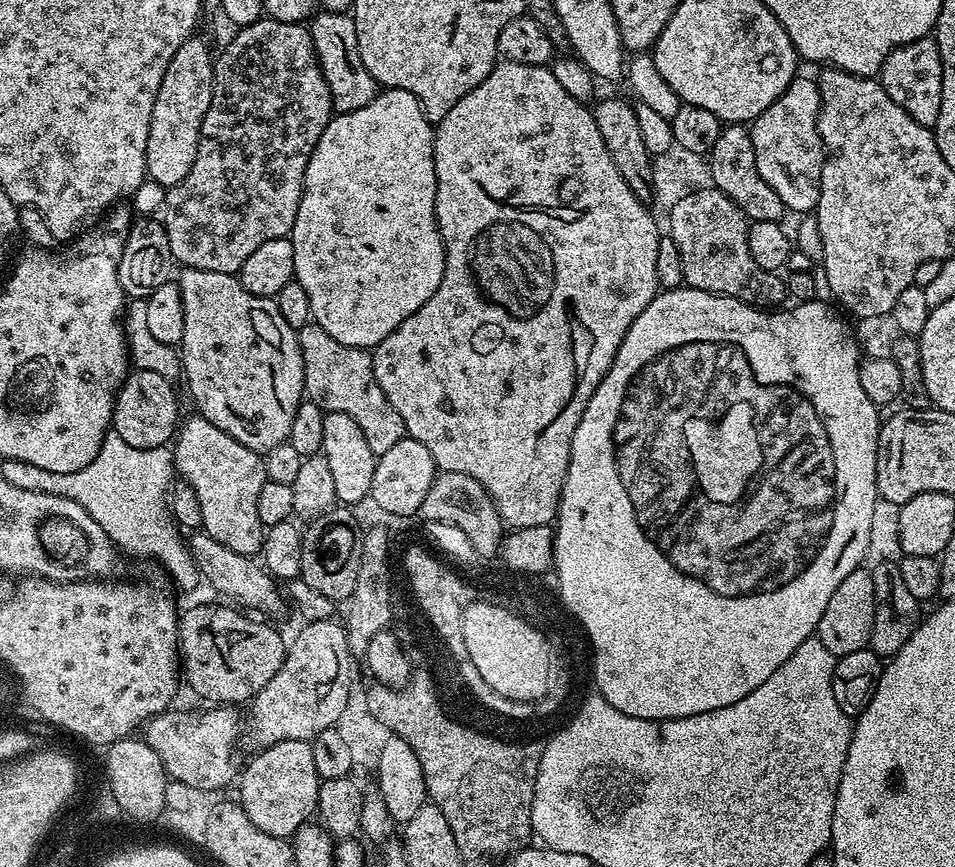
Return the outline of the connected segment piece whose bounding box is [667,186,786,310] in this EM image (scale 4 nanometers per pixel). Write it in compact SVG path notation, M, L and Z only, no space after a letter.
M711 186L682 198L667 213L670 235L682 258L684 284L710 294L738 298L761 310L776 310L785 303L786 284L777 273L762 270L750 254L749 219L726 194Z

